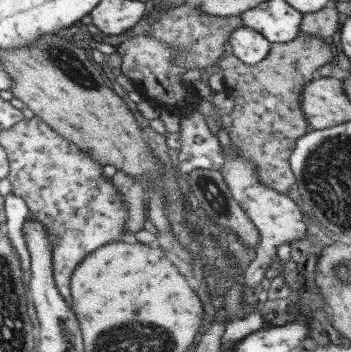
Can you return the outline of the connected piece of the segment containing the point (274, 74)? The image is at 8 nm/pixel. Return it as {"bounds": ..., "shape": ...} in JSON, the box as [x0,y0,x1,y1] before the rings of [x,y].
{"bounds":[219,32,335,194],"shape":[[[299,32],[291,42],[271,43],[269,54],[257,64],[245,64],[235,55],[229,55],[219,63],[225,87],[231,90],[235,102],[228,114],[231,144],[234,148],[242,144],[244,149],[240,156],[254,162],[258,181],[277,192],[285,194],[296,186],[290,156],[297,140],[309,131],[302,109],[304,86],[316,78],[319,68],[333,62],[335,54],[334,47],[320,37]]]}

